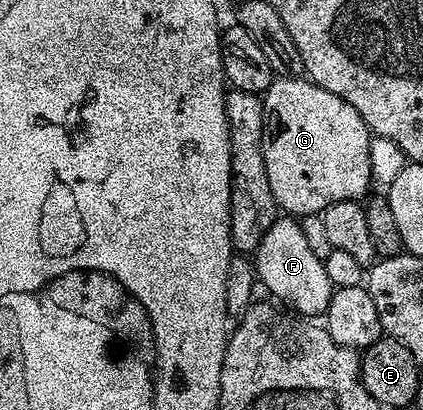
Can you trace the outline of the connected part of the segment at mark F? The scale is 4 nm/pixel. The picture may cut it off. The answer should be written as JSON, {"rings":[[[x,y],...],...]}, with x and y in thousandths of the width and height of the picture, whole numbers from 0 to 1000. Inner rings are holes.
{"rings":[[[660,527],[634,554],[634,563],[617,593],[610,595],[596,634],[608,683],[624,690],[629,712],[641,727],[660,724],[660,729],[648,729],[664,737],[669,746],[688,744],[688,749],[676,749],[723,778],[749,776],[749,763],[752,771],[768,766],[792,702],[775,680],[768,634],[749,627],[738,615],[738,602],[728,602],[728,583],[719,583],[714,551],[693,527]]]}

